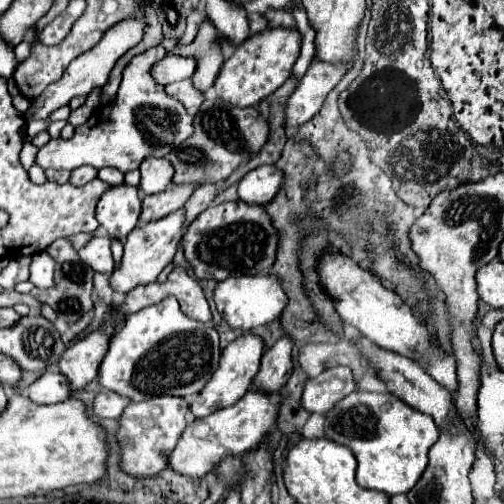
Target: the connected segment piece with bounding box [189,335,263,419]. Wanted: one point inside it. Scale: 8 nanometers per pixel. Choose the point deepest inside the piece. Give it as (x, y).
(240, 360)

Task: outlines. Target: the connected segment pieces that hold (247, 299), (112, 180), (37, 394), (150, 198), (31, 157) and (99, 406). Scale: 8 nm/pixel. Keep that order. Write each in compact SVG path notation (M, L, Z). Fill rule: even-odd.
M241 275L241 277L229 277L225 281L219 281L213 291L213 301L215 301L221 317L233 329L249 331L249 329L255 329L259 325L279 319L279 315L287 303L287 295L281 289L279 279L273 275Z
M103 167L97 177L103 179L105 183L109 183L109 185L119 185L119 183L123 183L123 173L121 173L119 169L113 169L113 167Z
M45 371L35 383L31 383L25 391L25 395L39 405L59 403L69 397L69 383L67 379L57 371Z
M169 185L167 191L155 193L155 195L147 195L143 199L143 211L139 221L141 223L149 223L149 221L157 221L167 217L169 213L181 209L185 205L185 201L189 199L189 195L193 193L193 185Z
M23 145L23 151L21 151L21 165L25 171L29 171L29 167L35 163L35 153L37 153L37 147L35 145Z
M103 389L93 401L93 415L101 419L117 419L127 403L129 401L125 401L125 397L117 397L117 393L109 393Z

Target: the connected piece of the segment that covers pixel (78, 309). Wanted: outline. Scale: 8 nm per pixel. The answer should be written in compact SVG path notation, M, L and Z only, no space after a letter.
M57 239L53 241L53 245L49 245L47 253L51 253L51 257L57 257L57 269L55 269L55 277L57 277L57 285L53 289L35 289L33 295L41 301L47 303L49 307L55 309L55 313L59 315L59 319L67 321L69 325L79 321L85 313L89 313L93 309L93 301L91 301L91 291L93 291L93 269L89 265L81 265L81 259L77 255L77 251L73 249L73 245L69 243L69 239Z

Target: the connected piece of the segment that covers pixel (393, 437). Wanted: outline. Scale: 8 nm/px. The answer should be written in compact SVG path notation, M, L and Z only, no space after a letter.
M353 391L325 417L325 437L349 447L357 459L357 483L389 495L407 493L419 481L427 467L427 451L441 435L431 415L405 405L393 393Z

